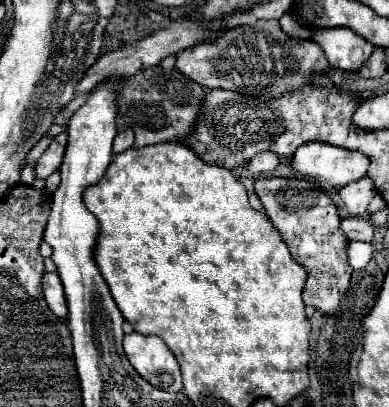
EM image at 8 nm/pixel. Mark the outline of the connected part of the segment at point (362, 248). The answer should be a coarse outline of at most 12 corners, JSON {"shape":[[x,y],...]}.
{"shape":[[349,242],[347,254],[353,270],[363,270],[371,260],[369,242]]}

